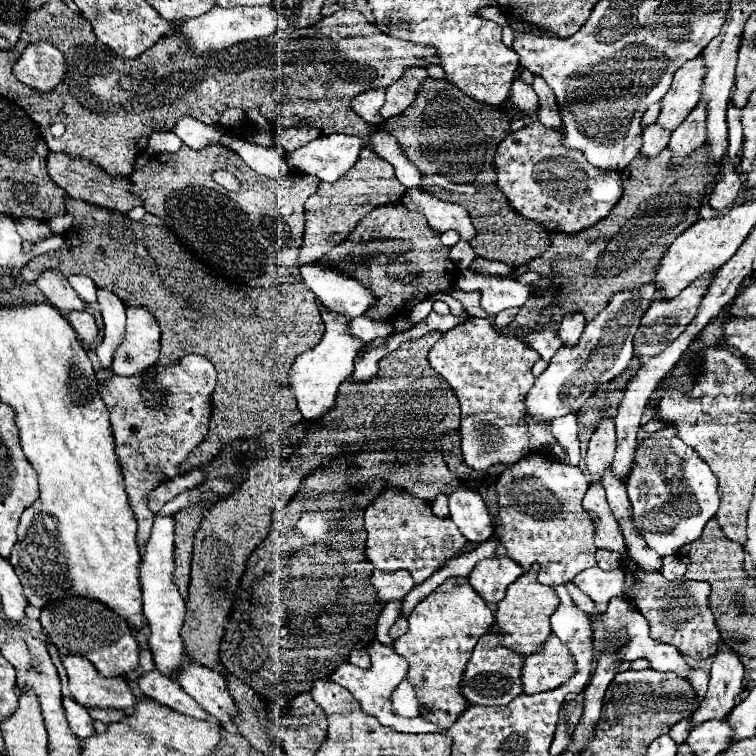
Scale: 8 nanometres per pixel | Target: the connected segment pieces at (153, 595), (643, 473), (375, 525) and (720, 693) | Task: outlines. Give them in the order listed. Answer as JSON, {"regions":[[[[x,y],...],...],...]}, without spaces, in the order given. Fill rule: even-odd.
{"regions":[[[[173,515],[155,516],[150,538],[142,555],[141,569],[139,569],[139,579],[143,587],[143,613],[151,629],[149,647],[155,659],[155,667],[165,675],[173,675],[181,667],[181,657],[183,657],[183,643],[181,643],[179,631],[185,619],[185,599],[181,597],[177,585],[173,583],[174,527]]],[[[671,427],[659,429],[639,441],[625,487],[633,505],[637,533],[661,557],[675,555],[683,545],[695,541],[719,507],[717,477],[689,445],[677,439]]],[[[397,489],[383,491],[365,509],[365,529],[367,529],[365,557],[369,559],[369,563],[381,571],[407,569],[415,585],[423,583],[447,561],[461,555],[469,543],[461,535],[461,531],[457,531],[455,523],[449,517],[445,519],[437,517],[427,501],[411,497]]],[[[721,645],[713,655],[709,689],[693,715],[693,725],[709,719],[725,719],[725,715],[729,715],[729,711],[735,707],[735,697],[743,689],[743,673],[745,669],[739,653]]]]}

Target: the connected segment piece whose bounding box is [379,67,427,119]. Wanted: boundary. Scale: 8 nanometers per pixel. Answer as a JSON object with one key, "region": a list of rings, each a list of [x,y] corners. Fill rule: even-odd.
{"region":[[[407,67],[401,79],[397,79],[391,87],[387,87],[387,99],[385,105],[379,109],[383,119],[401,115],[409,103],[413,103],[415,93],[421,87],[421,81],[427,77],[427,71],[423,67]]]}

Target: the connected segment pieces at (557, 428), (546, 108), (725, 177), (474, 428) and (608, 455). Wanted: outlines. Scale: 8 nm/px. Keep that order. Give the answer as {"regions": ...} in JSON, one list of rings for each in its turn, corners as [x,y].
{"regions":[[[[565,415],[555,419],[551,423],[551,431],[561,447],[565,447],[567,457],[565,461],[569,465],[579,465],[579,429],[577,429],[577,417],[575,415]]],[[[533,75],[533,91],[537,93],[539,103],[541,103],[539,121],[541,121],[545,127],[559,129],[559,127],[561,127],[561,117],[559,117],[559,111],[557,111],[557,101],[555,101],[555,95],[553,95],[551,87],[545,83],[543,77]]],[[[735,169],[729,173],[723,173],[721,179],[717,181],[717,187],[713,189],[711,199],[709,199],[709,205],[713,207],[713,211],[717,215],[725,215],[727,211],[731,211],[731,207],[735,205],[739,189],[741,189],[739,173]]],[[[469,317],[465,323],[447,331],[429,351],[429,365],[447,379],[447,383],[455,389],[459,405],[461,405],[461,453],[467,467],[475,471],[487,471],[491,465],[499,463],[515,463],[521,459],[529,447],[529,439],[523,429],[523,397],[535,383],[531,373],[533,363],[541,359],[537,351],[529,349],[515,337],[503,337],[495,333],[487,319]]],[[[605,417],[599,421],[597,429],[589,439],[587,469],[593,477],[591,481],[601,479],[601,471],[605,471],[605,467],[609,467],[613,461],[613,451],[615,451],[615,423],[613,419]]]]}

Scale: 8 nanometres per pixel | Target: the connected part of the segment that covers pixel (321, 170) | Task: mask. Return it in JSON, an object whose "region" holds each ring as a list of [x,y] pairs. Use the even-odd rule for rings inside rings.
{"region":[[[337,133],[321,135],[319,139],[311,141],[311,145],[289,153],[287,163],[291,169],[315,175],[321,181],[335,181],[353,167],[359,151],[361,141],[358,137]]]}

